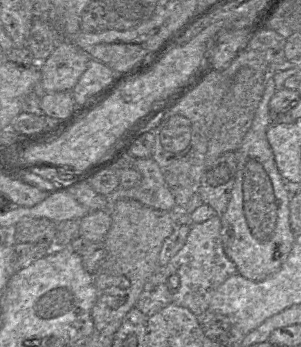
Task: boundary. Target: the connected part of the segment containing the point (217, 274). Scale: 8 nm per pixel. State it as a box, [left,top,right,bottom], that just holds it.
[160,215,238,317]

